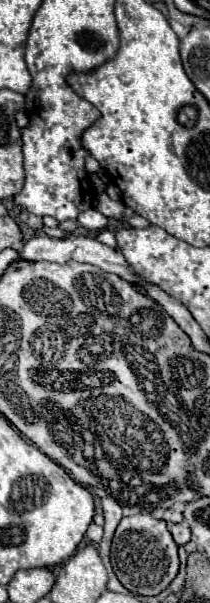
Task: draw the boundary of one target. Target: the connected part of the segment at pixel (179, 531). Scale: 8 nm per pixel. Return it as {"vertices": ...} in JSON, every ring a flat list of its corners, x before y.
{"vertices":[[169,523,169,531,171,531,177,545,185,545,191,539,191,529,187,529,185,523,177,523,177,525]]}

